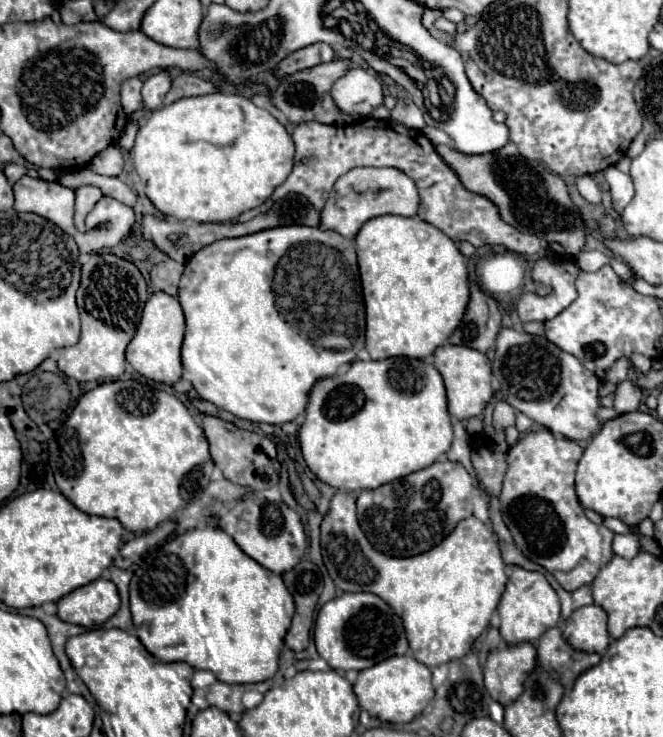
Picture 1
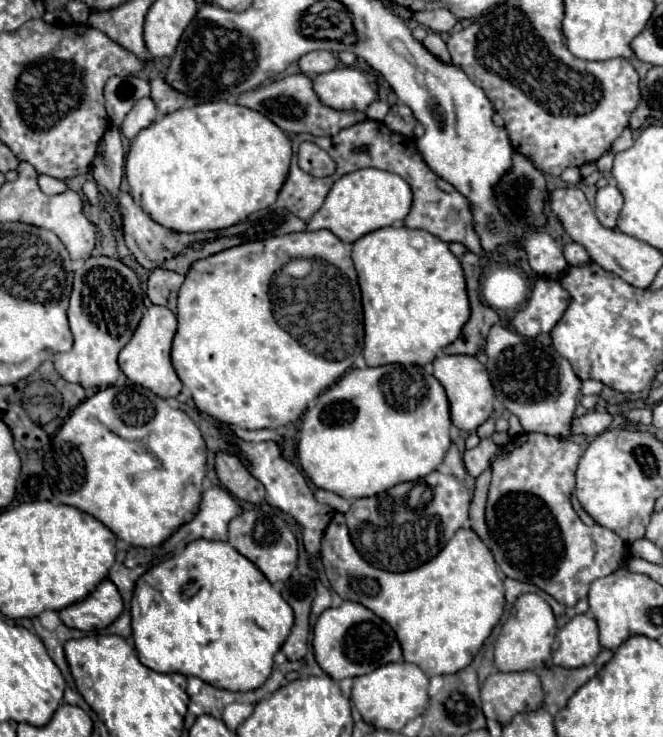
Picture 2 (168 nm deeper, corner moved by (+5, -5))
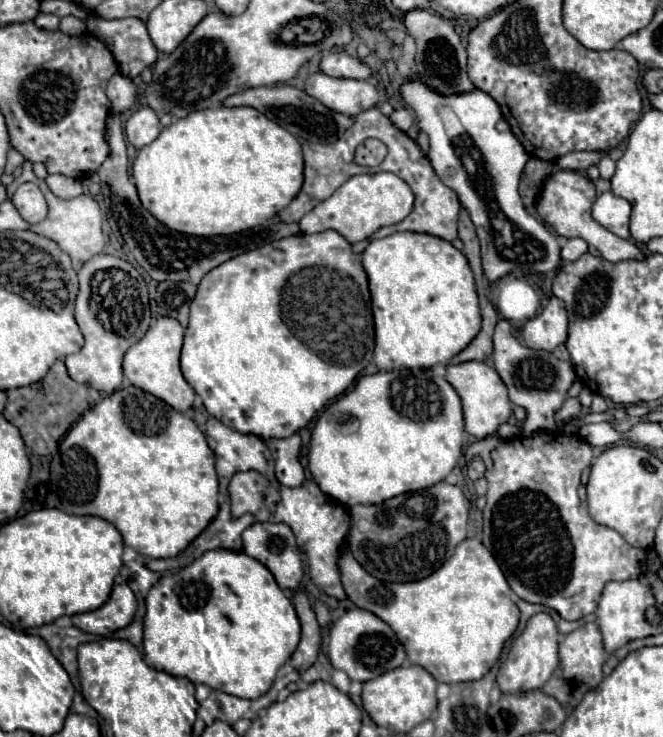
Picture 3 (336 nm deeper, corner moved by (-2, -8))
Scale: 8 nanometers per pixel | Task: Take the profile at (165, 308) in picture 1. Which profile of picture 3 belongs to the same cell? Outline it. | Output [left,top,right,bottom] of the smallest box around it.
[123,317,195,413]

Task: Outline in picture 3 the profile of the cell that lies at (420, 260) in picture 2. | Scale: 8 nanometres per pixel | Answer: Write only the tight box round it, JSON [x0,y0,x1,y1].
[363,233,481,371]

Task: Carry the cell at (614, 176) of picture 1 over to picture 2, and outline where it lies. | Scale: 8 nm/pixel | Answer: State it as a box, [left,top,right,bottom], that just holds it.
[596,184,624,228]

